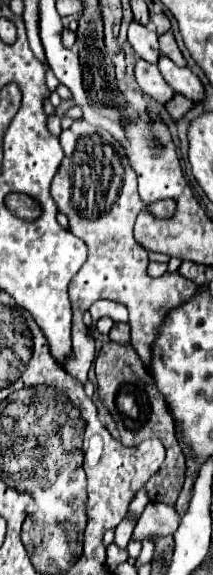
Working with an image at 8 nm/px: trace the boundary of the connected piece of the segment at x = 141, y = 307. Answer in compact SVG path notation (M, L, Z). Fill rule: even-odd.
M84 117L76 119L72 123L70 129L62 131L60 135L60 145L64 149L64 159L62 165L52 181L52 197L58 205L58 209L68 217L70 221L70 231L80 237L82 241L86 241L88 245L88 261L82 265L82 269L74 275L74 279L70 281L68 287L68 295L70 295L70 303L72 303L72 355L66 361L66 371L76 377L78 381L86 383L88 381L88 369L94 361L94 337L88 333L88 327L82 321L82 315L86 309L90 309L90 305L98 299L110 299L110 301L118 301L124 303L130 311L130 327L132 327L132 345L138 351L140 359L144 361L144 365L148 367L150 363L150 355L152 355L152 341L156 337L160 319L174 309L176 305L180 305L180 301L186 301L188 297L192 297L196 293L196 285L184 277L180 277L178 271L170 273L170 275L162 275L162 277L150 277L146 267L148 267L148 253L146 249L136 243L134 233L132 233L132 225L136 221L136 215L140 213L140 209L144 207L144 203L140 201L140 195L136 191L136 173L132 173L132 167L128 163L126 151L124 147L104 129L88 123ZM104 153L114 153L114 181L112 175L108 171L108 163L104 163Z

